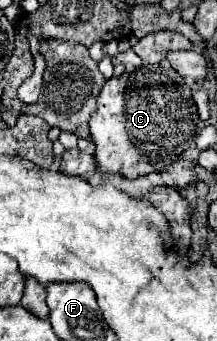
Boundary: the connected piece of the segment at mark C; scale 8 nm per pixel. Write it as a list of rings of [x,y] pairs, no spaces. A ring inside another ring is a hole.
[[[166,63],[142,65],[132,73],[112,77],[104,83],[96,111],[90,115],[90,133],[96,143],[96,163],[104,173],[120,173],[128,179],[138,179],[148,173],[160,173],[172,165],[198,135],[198,109],[184,79]]]

